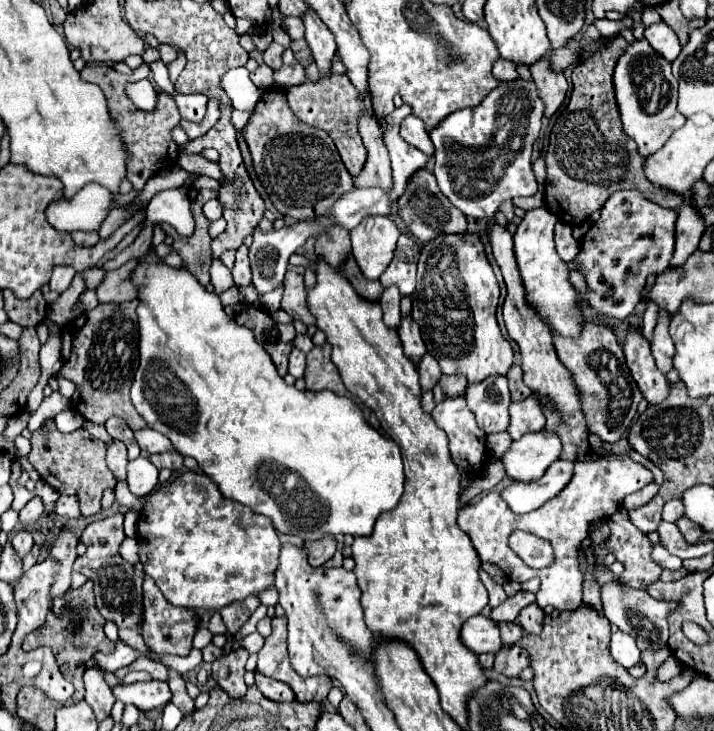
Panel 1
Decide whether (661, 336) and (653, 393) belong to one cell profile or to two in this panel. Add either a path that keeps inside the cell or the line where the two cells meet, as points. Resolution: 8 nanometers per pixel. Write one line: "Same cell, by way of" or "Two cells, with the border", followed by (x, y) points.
Two cells, with the border (651, 343), (651, 352), (654, 356), (656, 365), (658, 366), (658, 369), (662, 371), (662, 373), (666, 374)

